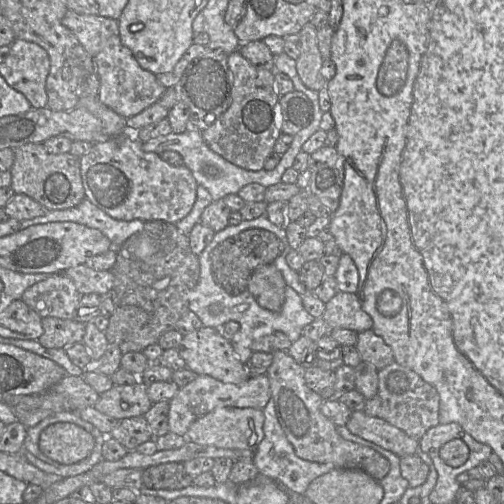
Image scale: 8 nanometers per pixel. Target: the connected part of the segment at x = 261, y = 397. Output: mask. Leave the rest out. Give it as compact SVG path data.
M197 375L186 386L179 388L169 401L169 431L185 436L190 425L216 408L236 407L263 410L270 400L270 384L267 375L250 376L240 384L224 383L207 375Z

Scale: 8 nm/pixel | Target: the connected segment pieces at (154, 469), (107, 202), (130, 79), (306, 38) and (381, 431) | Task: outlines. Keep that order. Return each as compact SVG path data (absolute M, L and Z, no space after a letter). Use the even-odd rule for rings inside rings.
M166 462L144 468L141 483L142 486L155 490L179 490L193 485L192 477L180 462Z
M124 133L110 137L106 141L93 143L90 150L80 157L80 173L85 190L85 198L99 207L109 216L124 221L140 219L142 221L163 220L176 224L191 211L198 183L192 172L185 166L173 166L162 160L155 152L145 152L134 133Z
M119 34L111 36L93 59L99 79L99 100L126 119L155 103L167 89L156 75L138 64L132 52L122 44Z
M307 23L298 35L300 55L296 59L297 73L305 86L319 91L326 87L328 81L321 74L323 58L318 47L317 29Z
M364 410L352 411L346 423L348 430L373 442L399 457L416 453L419 441L384 419L367 415Z

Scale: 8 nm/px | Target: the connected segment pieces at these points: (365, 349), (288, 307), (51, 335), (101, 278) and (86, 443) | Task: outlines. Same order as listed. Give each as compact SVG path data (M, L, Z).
M373 329L359 332L355 346L362 361L371 363L377 370L395 361L392 348Z
M266 214L252 220L242 220L237 225L228 225L223 230L215 232L212 241L198 256L200 277L197 285L189 294L188 308L198 316L205 327L221 329L222 331L222 327L225 323L229 321L238 322L240 325L238 332L234 334L233 337L227 337L232 344L238 344L250 349L252 352L273 353L274 350L269 345L269 335L276 331L281 331L285 333L292 342L295 342L303 335L305 326L313 322L316 318L303 306L302 296L288 285L286 288L286 300L282 310L272 312L262 308L248 290L245 290L237 296L230 296L216 284L211 271L211 252L223 240L249 228L266 229L274 233L283 242L283 246L284 243L288 243L285 227L273 224Z
M42 318L43 334L37 340L45 348L63 348L82 342L86 323L60 318Z
M85 264L67 269L64 274L74 283L77 291L83 294L110 296L114 276L110 271L95 271Z
M67 422L47 426L39 437L39 449L49 459L70 465L85 459L93 450L93 436L83 428Z

